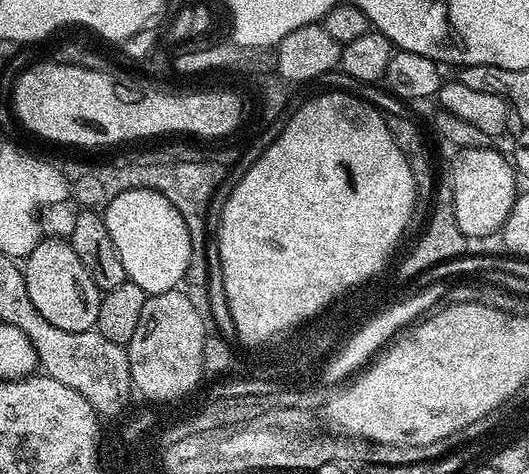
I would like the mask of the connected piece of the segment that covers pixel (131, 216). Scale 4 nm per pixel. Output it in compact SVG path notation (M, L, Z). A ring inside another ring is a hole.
M130 190L118 195L103 210L106 231L114 239L127 280L142 287L145 295L177 288L190 263L190 231L170 201L156 190Z

